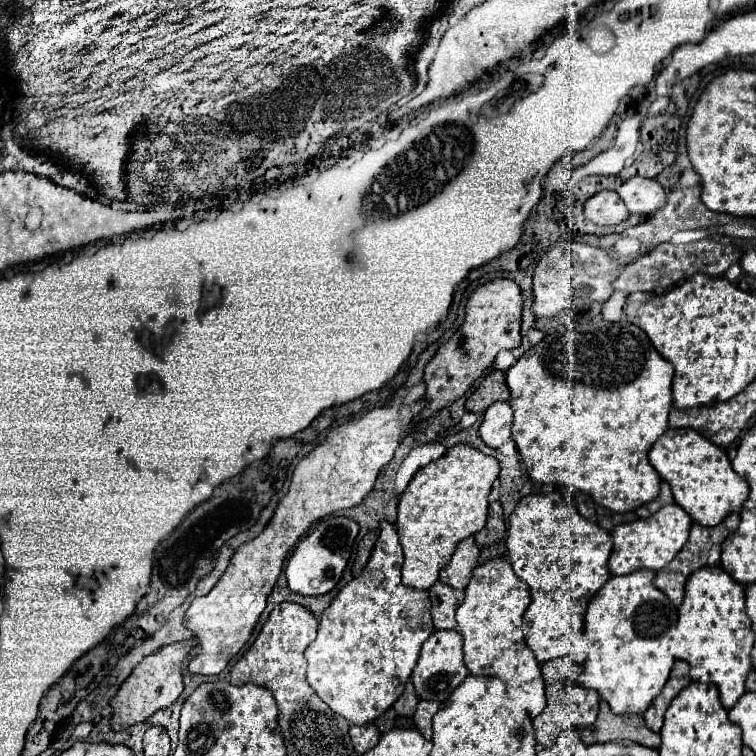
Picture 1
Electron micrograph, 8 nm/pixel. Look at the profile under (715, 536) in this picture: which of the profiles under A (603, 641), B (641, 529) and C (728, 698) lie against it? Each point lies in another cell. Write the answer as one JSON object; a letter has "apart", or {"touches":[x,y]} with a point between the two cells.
{"A":{"touches":[663,592]},"B":{"touches":[679,550]},"C":{"touches":[689,576]}}

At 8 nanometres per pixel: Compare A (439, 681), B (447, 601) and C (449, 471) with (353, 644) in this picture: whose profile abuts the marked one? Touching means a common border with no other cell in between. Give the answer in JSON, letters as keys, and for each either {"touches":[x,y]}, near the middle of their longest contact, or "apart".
{"A":{"touches":[420,653]},"B":{"touches":[430,610]},"C":{"touches":[402,563]}}

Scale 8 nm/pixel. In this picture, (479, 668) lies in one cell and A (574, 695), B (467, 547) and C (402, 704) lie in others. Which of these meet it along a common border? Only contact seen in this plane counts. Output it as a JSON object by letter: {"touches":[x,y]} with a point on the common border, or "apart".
{"A":{"touches":[543,681]},"B":{"touches":[470,577]},"C":"apart"}

